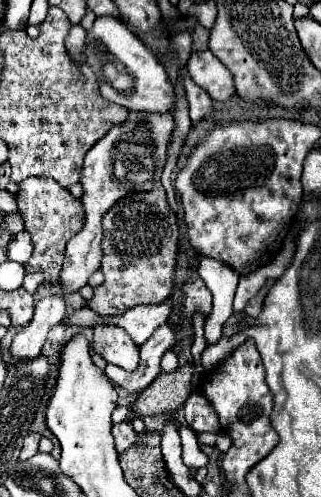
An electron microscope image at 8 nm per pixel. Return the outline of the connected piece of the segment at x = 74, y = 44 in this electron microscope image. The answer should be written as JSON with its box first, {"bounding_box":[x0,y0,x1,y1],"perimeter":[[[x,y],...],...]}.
{"bounding_box":[65,25,85,63],"perimeter":[[[71,25],[69,35],[65,37],[65,47],[71,49],[71,53],[75,55],[76,63],[85,63],[85,56],[81,55],[83,45],[85,45],[85,29],[79,25]]]}

